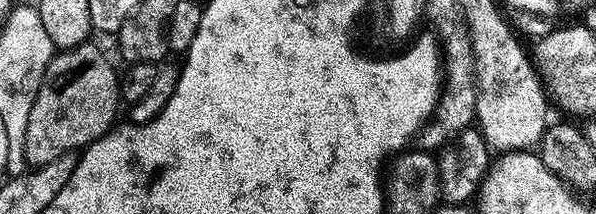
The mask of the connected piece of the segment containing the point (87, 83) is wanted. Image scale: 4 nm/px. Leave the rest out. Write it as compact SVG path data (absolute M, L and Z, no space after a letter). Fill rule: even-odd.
M89 41L72 47L68 51L60 51L53 54L51 61L48 62L48 68L46 73L42 77L42 85L38 89L38 97L34 97L34 109L30 109L30 121L26 121L26 145L24 146L24 156L26 161L33 168L43 167L45 163L50 161L58 161L58 157L63 155L70 155L79 152L81 149L88 146L96 139L100 139L102 136L109 134L113 130L112 122L116 119L116 110L122 107L120 102L120 80L118 78L118 71L112 68L112 63L99 51L94 45L95 42Z

